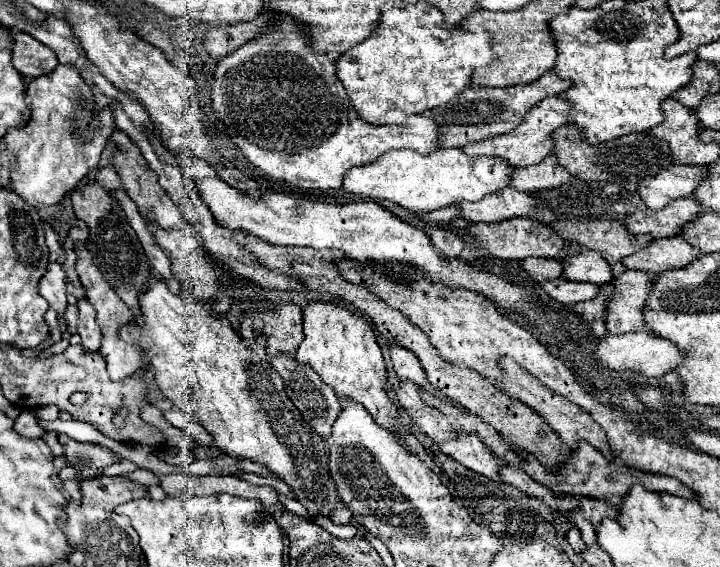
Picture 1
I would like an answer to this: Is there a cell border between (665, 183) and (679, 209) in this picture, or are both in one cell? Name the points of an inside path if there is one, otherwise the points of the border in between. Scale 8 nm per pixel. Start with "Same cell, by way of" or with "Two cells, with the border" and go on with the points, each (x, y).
Two cells, with the border (646, 208), (653, 211), (660, 211), (662, 210), (662, 208), (665, 208), (669, 203), (672, 203), (674, 200), (693, 197)

